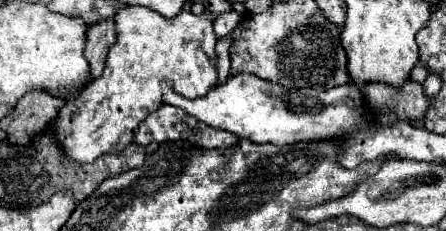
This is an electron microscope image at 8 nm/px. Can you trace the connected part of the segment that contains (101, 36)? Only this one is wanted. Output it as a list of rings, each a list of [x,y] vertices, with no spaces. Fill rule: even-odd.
[[[105,21],[103,25],[95,25],[95,29],[87,29],[87,43],[85,43],[85,55],[89,61],[89,75],[91,79],[97,79],[103,71],[105,57],[109,47],[115,43],[115,29],[113,21]]]

